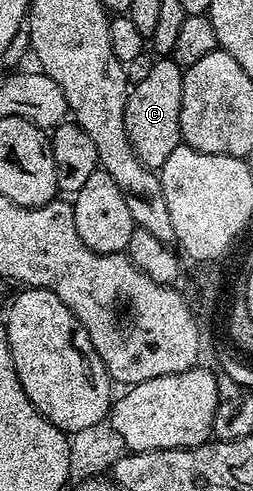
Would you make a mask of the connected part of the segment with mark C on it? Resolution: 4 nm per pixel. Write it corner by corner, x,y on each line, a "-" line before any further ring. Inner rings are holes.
172,59
154,60
147,79
136,82
129,90
125,104
125,126
133,150
148,169
159,171
167,163
167,155
182,144
179,107
183,99
183,70

